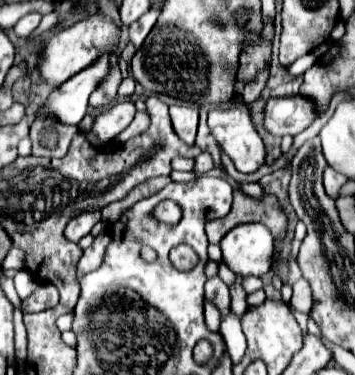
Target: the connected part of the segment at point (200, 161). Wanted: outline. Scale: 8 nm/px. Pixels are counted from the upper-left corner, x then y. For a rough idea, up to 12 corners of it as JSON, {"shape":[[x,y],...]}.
{"shape":[[207,151],[195,157],[195,171],[213,169],[213,159]]}

